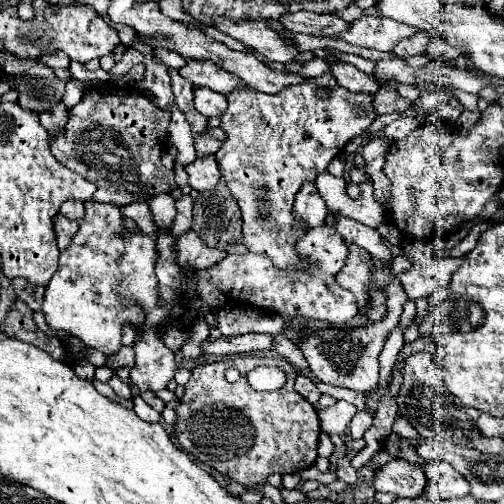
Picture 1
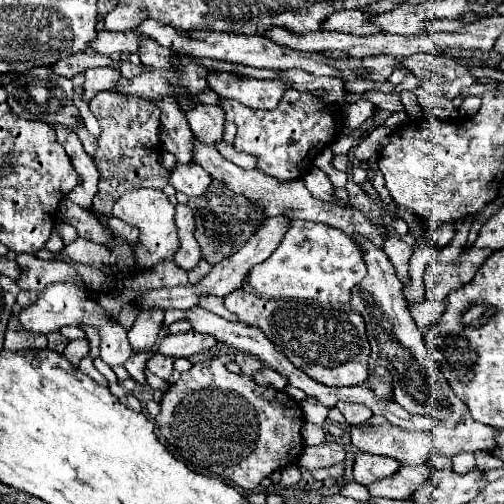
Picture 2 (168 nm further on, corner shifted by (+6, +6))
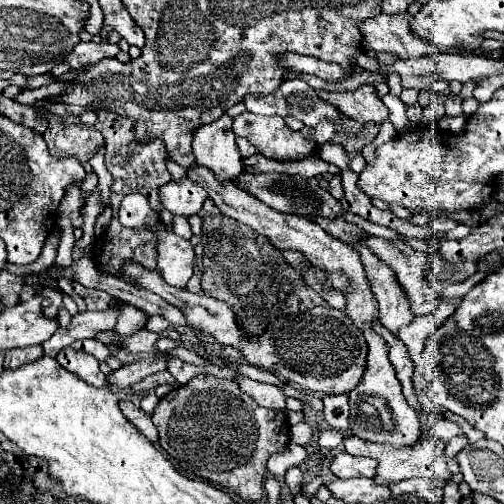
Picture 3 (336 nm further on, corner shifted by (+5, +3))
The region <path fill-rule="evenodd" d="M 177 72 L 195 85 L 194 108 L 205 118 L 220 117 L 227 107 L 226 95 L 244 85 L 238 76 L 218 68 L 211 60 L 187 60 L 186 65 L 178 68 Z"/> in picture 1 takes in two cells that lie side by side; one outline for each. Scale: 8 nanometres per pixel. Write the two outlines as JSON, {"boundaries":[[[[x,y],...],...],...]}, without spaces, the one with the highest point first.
{"boundaries":[[[[187,60],[186,65],[178,68],[177,72],[185,80],[189,80],[192,85],[205,86],[224,95],[244,85],[238,76],[218,68],[211,60]]],[[[195,86],[193,89],[193,104],[196,111],[205,118],[220,117],[227,107],[226,95],[215,92],[205,86]]]]}

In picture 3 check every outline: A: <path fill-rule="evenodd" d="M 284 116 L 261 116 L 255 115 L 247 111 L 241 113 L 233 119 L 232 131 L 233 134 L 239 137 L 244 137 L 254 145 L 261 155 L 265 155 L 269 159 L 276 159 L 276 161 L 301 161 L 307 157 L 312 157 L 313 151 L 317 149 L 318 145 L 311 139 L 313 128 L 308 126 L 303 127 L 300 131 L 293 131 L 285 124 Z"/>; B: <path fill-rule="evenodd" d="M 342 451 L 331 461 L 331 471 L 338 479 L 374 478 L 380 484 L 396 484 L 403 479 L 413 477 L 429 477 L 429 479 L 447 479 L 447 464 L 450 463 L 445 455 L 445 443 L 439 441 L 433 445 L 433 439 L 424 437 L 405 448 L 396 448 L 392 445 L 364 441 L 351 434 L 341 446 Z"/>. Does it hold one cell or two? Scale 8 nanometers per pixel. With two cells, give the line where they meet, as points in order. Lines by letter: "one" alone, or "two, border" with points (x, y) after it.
A: one
B: two, border (342, 450), (352, 455), (372, 457), (377, 462), (374, 477)

